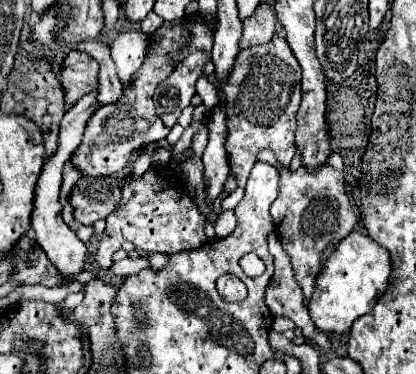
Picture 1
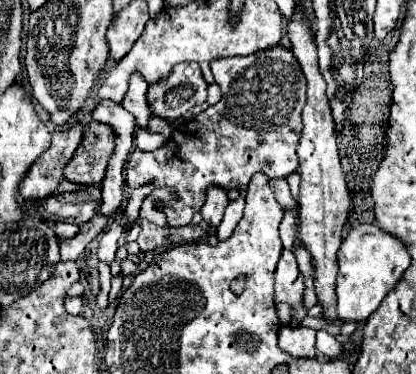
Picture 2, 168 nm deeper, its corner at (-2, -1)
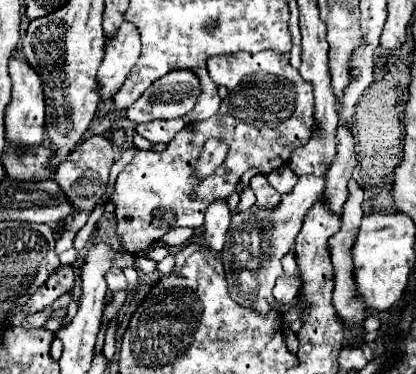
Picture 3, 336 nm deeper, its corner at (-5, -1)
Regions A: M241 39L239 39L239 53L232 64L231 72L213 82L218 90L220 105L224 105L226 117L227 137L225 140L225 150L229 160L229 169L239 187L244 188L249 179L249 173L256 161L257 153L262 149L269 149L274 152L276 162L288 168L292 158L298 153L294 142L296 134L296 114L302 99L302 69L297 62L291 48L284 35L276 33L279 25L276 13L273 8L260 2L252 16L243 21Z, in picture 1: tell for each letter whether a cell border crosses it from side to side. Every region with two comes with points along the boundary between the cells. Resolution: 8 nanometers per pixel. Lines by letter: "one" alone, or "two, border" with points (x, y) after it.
A: two, border (277, 34), (266, 44), (254, 45), (239, 50)

